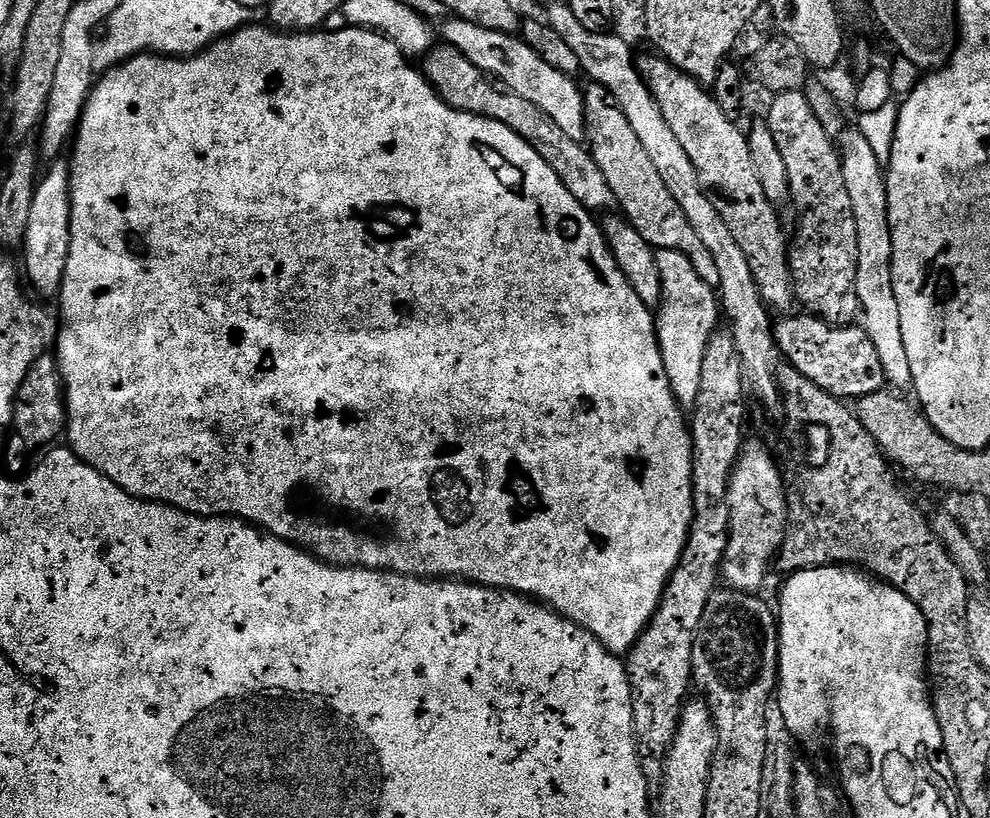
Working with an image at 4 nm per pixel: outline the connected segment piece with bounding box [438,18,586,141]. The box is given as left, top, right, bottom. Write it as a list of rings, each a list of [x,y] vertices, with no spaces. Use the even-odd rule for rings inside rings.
[[[448,18],[438,32],[442,35],[443,43],[453,44],[478,70],[482,70],[484,75],[495,78],[503,84],[507,91],[518,94],[526,98],[526,102],[534,102],[538,110],[542,110],[570,138],[583,141],[586,136],[586,125],[584,123],[584,94],[581,85],[576,85],[571,75],[567,72],[560,72],[550,62],[546,62],[534,49],[524,43],[519,35],[510,32],[499,32],[498,30],[486,30],[486,26],[474,26],[474,22]]]

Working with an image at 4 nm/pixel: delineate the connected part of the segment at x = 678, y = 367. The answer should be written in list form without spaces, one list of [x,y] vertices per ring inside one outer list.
[[[662,248],[657,251],[656,261],[662,278],[662,299],[655,313],[656,337],[672,392],[681,405],[692,406],[698,398],[698,386],[702,383],[706,346],[718,331],[716,323],[722,320],[722,304],[717,289],[700,277],[686,254]]]

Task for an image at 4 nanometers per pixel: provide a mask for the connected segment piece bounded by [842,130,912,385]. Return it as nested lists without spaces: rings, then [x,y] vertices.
[[[858,130],[843,133],[842,159],[846,188],[854,206],[854,218],[858,226],[858,274],[856,293],[860,299],[862,326],[870,334],[874,346],[878,346],[878,358],[882,358],[882,370],[889,381],[907,385],[912,379],[910,358],[906,358],[906,342],[903,341],[902,318],[898,316],[898,298],[894,298],[892,281],[892,227],[888,217],[888,181],[886,168],[879,151]]]

